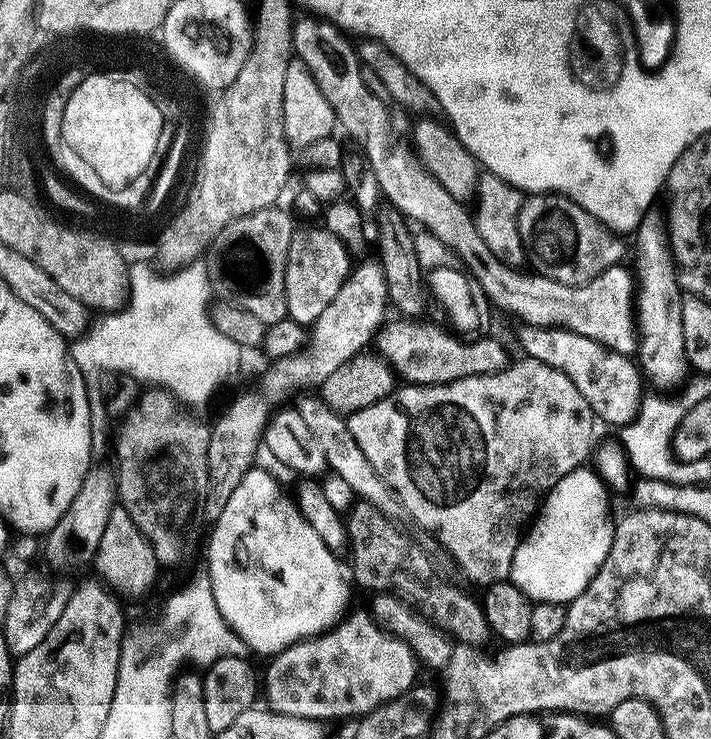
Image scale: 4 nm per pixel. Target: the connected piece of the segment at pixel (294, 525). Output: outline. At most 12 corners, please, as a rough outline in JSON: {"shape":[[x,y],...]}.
{"shape":[[253,466],[215,517],[222,618],[271,658],[327,632],[337,553]]}

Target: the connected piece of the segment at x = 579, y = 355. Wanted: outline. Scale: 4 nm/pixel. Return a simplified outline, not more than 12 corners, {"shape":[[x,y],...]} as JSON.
{"shape":[[524,326],[523,355],[566,374],[597,421],[646,390],[635,359],[568,328]]}

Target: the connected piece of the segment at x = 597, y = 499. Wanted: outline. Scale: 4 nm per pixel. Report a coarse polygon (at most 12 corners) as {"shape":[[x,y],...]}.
{"shape":[[566,474],[545,496],[509,579],[569,604],[610,552],[601,475]]}

